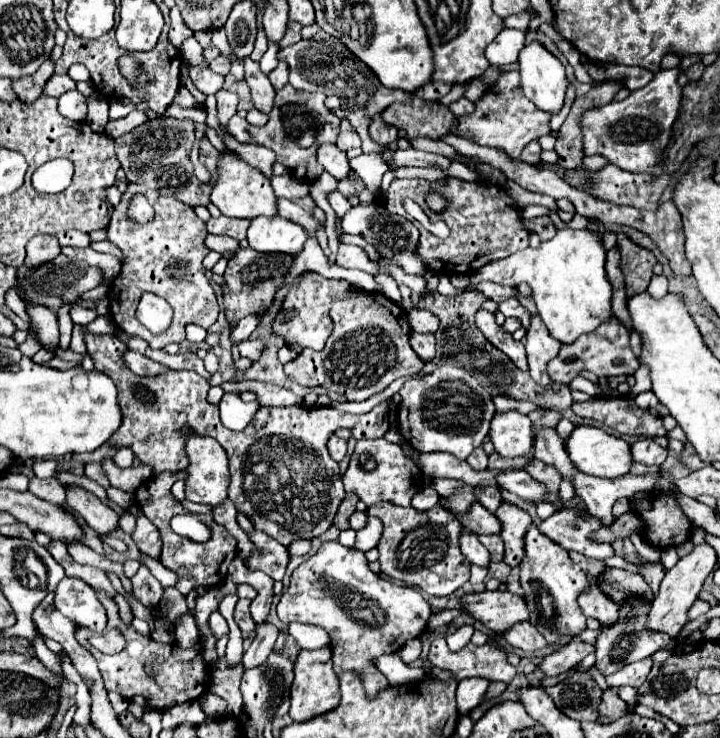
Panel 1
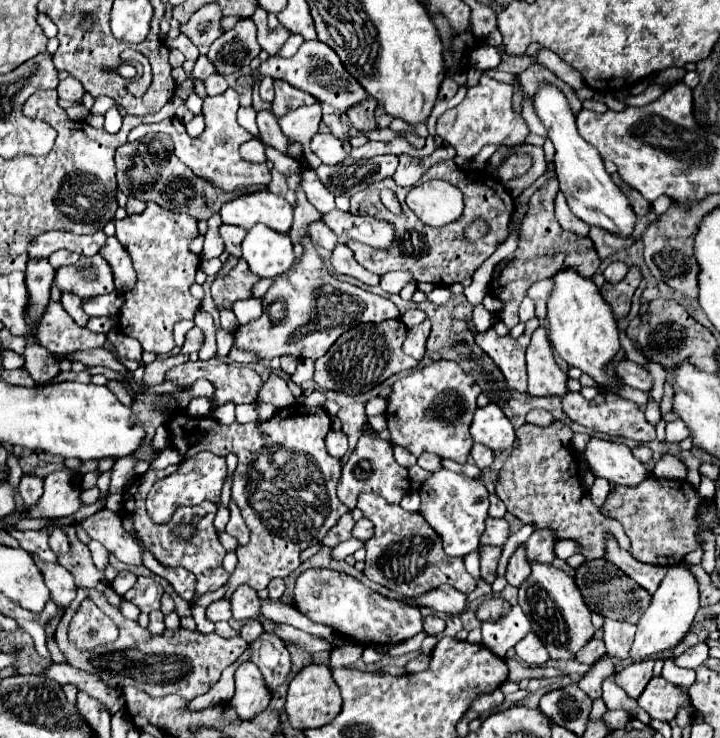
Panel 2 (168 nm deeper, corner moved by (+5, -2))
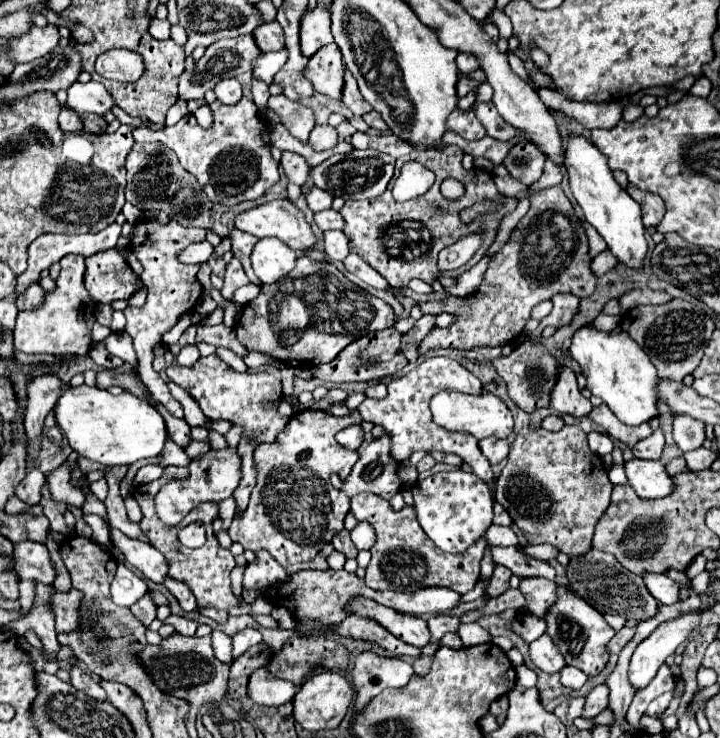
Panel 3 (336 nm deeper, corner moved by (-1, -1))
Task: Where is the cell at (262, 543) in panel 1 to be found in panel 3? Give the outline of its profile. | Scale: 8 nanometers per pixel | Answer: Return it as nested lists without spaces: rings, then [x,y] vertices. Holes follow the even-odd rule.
[[[217,355],[201,357],[192,367],[184,367],[179,363],[172,364],[166,369],[166,374],[170,381],[178,384],[191,395],[197,395],[197,403],[203,409],[205,417],[213,421],[229,421],[233,425],[243,427],[241,441],[237,445],[237,453],[243,459],[243,479],[239,487],[233,493],[233,499],[237,501],[237,511],[243,511],[249,503],[251,491],[255,487],[255,465],[253,465],[253,449],[259,443],[274,443],[283,427],[289,423],[289,419],[279,417],[277,413],[277,403],[283,397],[281,391],[281,379],[277,379],[275,373],[271,371],[255,371],[255,373],[237,373],[233,371],[225,361],[221,361]],[[195,366],[195,367],[194,367]],[[197,383],[197,385],[195,385]],[[195,385],[195,387],[193,387]],[[193,387],[193,389],[191,389]],[[191,389],[191,391],[190,391]],[[201,401],[205,403],[201,403]]]

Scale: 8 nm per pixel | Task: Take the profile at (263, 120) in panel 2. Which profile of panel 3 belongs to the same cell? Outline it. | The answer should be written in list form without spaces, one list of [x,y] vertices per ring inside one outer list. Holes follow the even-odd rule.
[[[285,151],[281,157],[281,167],[285,169],[287,179],[300,187],[306,183],[307,177],[309,177],[309,165],[305,163],[305,159],[301,155]]]

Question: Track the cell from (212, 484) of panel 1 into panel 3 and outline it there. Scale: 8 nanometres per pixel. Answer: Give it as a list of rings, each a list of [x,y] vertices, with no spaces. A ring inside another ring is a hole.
[[[231,447],[219,449],[219,451],[209,449],[209,453],[191,461],[189,473],[191,473],[189,479],[185,479],[185,481],[169,481],[167,485],[163,485],[163,489],[155,497],[157,515],[167,525],[177,525],[199,503],[205,503],[205,501],[219,503],[219,501],[231,497],[235,487],[241,481],[241,459],[239,459],[239,453]]]

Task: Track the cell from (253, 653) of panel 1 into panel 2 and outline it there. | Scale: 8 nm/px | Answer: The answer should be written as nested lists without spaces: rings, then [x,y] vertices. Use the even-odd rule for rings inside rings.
[[[251,660],[241,662],[235,672],[235,696],[231,698],[235,712],[253,712],[253,716],[257,716],[269,706],[269,700],[271,692],[267,690],[259,668]]]

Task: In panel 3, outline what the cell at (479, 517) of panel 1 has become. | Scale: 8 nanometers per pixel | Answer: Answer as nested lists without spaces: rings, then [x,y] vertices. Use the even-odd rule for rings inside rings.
[[[491,525],[485,533],[485,539],[489,541],[489,545],[493,547],[515,547],[517,545],[517,537],[513,533],[511,527],[499,527],[499,525]]]

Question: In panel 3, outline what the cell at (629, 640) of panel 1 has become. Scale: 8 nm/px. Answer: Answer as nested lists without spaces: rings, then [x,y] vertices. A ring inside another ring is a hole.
[[[599,685],[599,687],[595,687],[595,689],[587,695],[587,701],[585,701],[581,719],[593,719],[593,717],[597,717],[607,705],[609,705],[607,685]]]

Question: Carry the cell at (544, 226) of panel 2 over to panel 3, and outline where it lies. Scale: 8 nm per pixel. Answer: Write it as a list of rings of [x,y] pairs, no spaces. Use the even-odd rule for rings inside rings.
[[[563,195],[561,201],[535,201],[537,209],[527,211],[519,221],[505,247],[489,261],[481,285],[467,297],[445,297],[441,301],[421,303],[427,313],[451,313],[455,323],[447,329],[431,329],[419,345],[419,355],[431,349],[473,349],[473,347],[503,347],[523,333],[531,309],[551,299],[555,293],[571,291],[577,297],[589,297],[595,291],[597,277],[591,273],[589,243],[583,223],[579,223],[571,201]],[[563,213],[565,217],[545,217]]]

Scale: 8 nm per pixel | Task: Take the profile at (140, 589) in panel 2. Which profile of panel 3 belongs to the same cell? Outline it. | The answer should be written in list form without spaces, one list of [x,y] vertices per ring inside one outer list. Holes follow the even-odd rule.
[[[149,595],[141,597],[135,605],[131,605],[131,613],[135,613],[135,617],[137,617],[145,627],[149,627],[149,623],[155,619],[155,611],[157,611],[157,607],[155,607],[155,603],[149,599]]]

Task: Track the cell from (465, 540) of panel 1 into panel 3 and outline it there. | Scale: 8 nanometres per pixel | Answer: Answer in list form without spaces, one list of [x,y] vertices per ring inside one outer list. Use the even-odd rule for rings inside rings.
[[[451,471],[437,473],[423,481],[417,481],[411,487],[415,499],[417,521],[423,527],[425,535],[445,553],[461,553],[473,541],[485,535],[487,527],[493,521],[493,497],[489,485],[475,477],[471,471]]]

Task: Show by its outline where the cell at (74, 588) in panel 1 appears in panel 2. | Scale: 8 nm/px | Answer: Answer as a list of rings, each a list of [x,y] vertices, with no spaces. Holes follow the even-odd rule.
[[[35,558],[35,562],[43,572],[45,584],[47,584],[49,592],[51,592],[51,600],[59,608],[69,608],[69,604],[77,596],[77,586],[73,582],[73,576],[65,568],[61,568],[57,564],[45,564],[39,558]]]

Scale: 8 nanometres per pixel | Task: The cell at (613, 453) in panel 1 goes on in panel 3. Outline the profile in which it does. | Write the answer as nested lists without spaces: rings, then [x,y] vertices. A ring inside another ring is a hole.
[[[627,461],[625,473],[629,477],[629,485],[641,499],[659,499],[671,495],[675,483],[667,473],[665,463],[661,461]]]

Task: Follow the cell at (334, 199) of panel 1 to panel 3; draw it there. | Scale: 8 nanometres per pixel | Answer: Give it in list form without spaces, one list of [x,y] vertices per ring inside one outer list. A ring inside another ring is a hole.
[[[313,187],[313,189],[305,195],[305,199],[307,199],[307,205],[309,205],[309,209],[311,209],[313,213],[323,211],[323,209],[329,209],[329,207],[331,207],[331,201],[333,201],[333,197],[327,195],[327,191],[321,191],[321,189],[317,189],[317,187]]]

